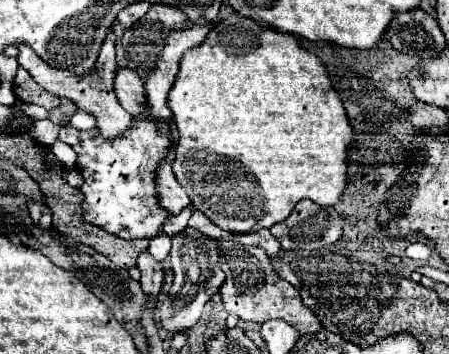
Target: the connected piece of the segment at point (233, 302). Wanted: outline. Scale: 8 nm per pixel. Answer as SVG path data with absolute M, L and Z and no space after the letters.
M218 241L218 251L220 251L220 267L226 273L226 281L220 287L220 295L228 313L254 323L264 323L268 319L284 319L302 335L320 331L322 325L318 323L318 319L314 319L312 311L306 311L298 291L290 287L290 283L274 275L268 255L264 253L262 247L248 247L234 241Z

